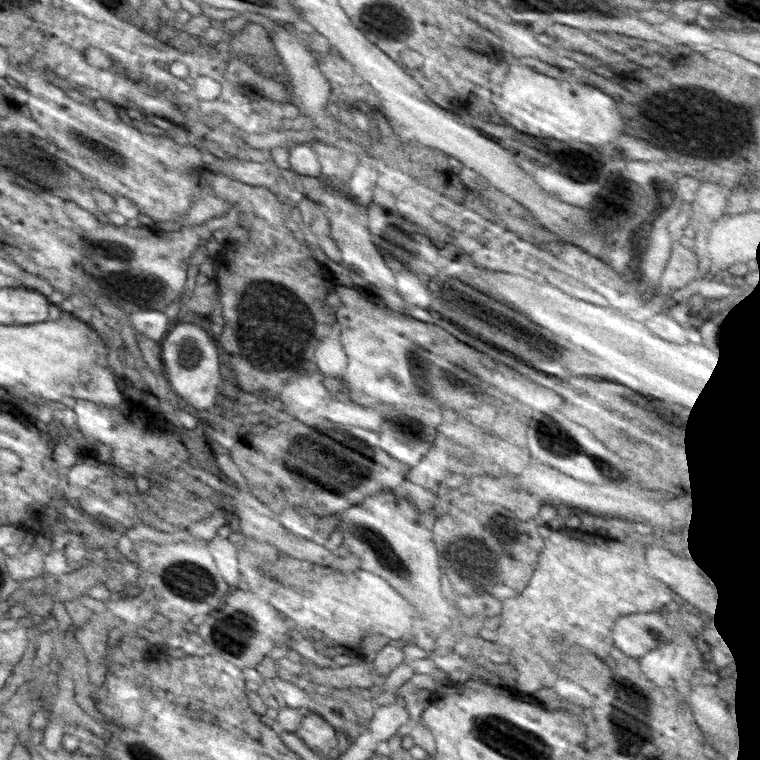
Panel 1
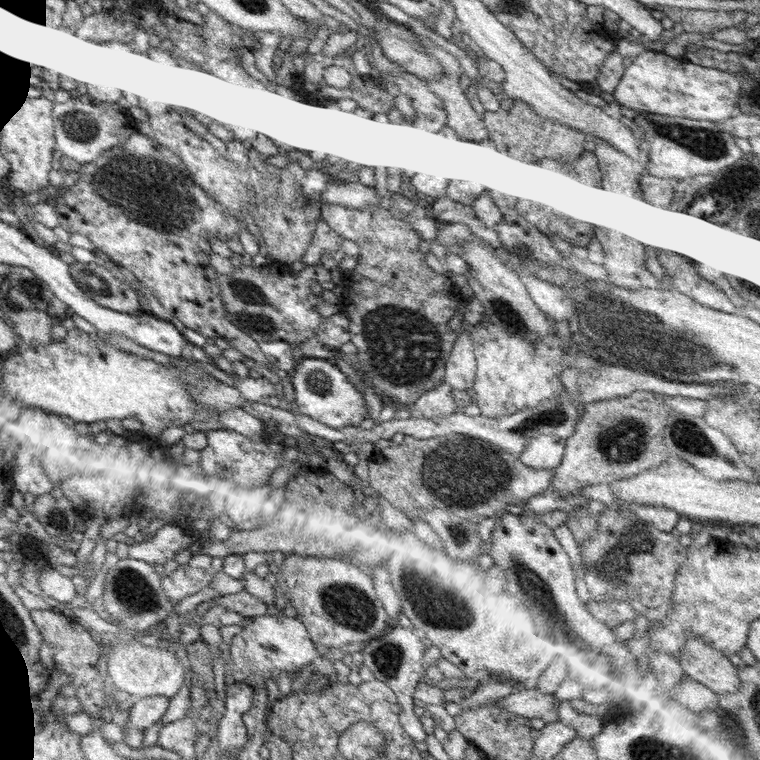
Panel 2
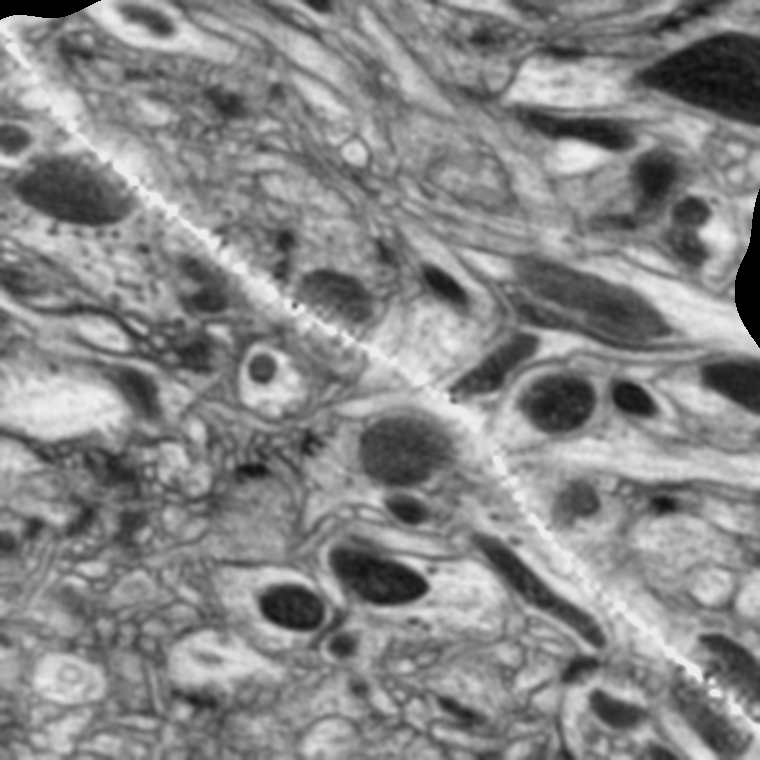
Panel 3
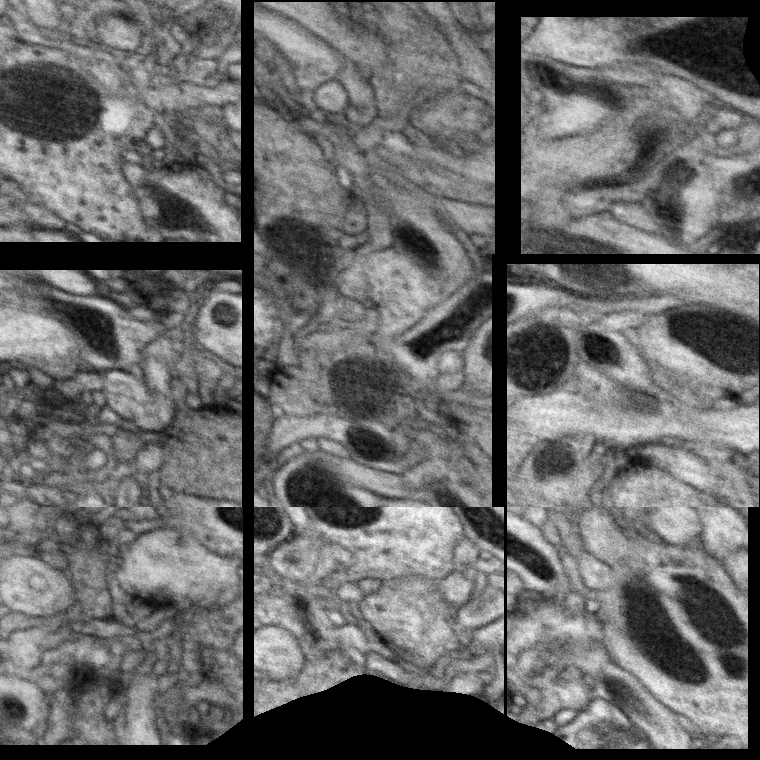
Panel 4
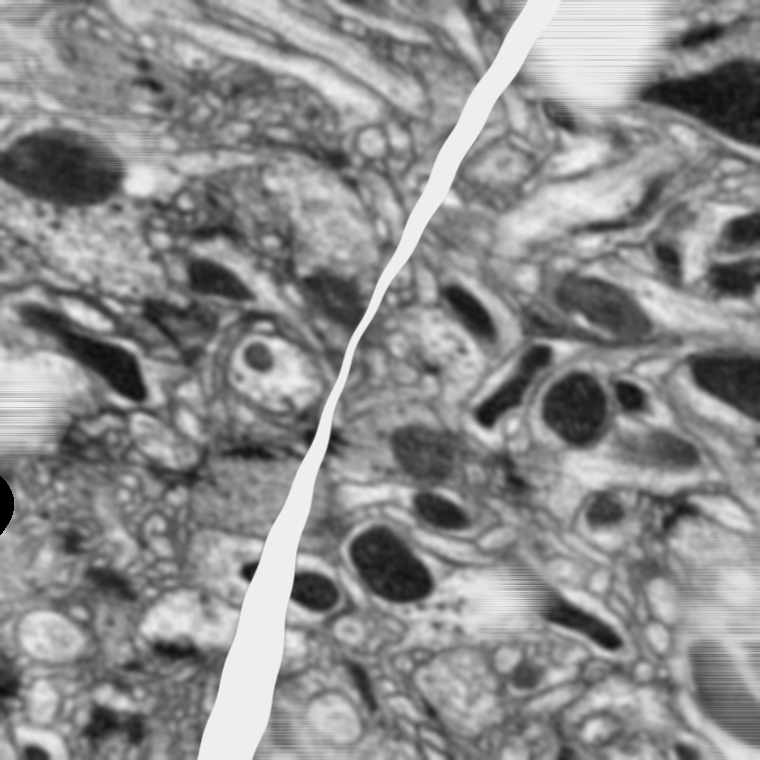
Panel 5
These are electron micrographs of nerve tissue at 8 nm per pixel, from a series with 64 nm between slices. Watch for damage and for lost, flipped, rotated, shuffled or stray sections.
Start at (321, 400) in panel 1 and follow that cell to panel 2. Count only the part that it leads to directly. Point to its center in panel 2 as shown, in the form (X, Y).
(437, 403)

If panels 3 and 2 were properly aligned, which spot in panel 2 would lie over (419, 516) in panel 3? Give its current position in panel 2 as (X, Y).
(468, 541)

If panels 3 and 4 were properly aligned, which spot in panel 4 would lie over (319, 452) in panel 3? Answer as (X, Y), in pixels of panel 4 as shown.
(287, 383)

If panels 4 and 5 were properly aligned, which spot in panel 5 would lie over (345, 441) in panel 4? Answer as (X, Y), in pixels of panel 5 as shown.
(413, 508)

